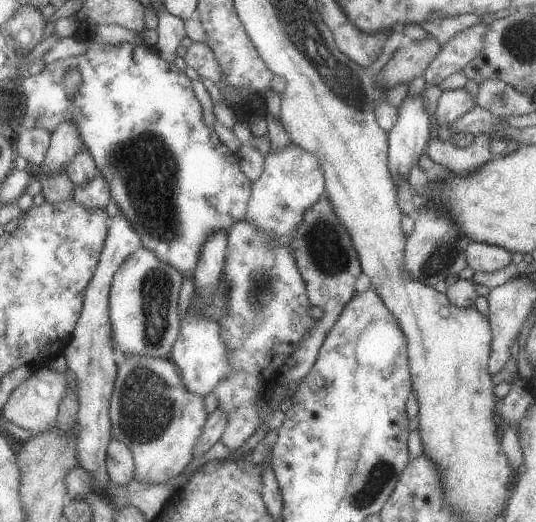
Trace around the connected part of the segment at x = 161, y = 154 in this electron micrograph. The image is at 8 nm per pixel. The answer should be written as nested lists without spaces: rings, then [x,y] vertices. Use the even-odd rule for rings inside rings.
[[[94,41],[79,55],[54,60],[36,75],[24,74],[20,81],[20,93],[23,93],[23,97],[25,97],[25,111],[23,111],[25,115],[22,119],[22,129],[41,128],[51,133],[59,122],[63,120],[73,122],[82,141],[82,147],[89,152],[98,175],[106,181],[110,197],[117,204],[118,211],[125,216],[125,219],[137,232],[141,247],[151,251],[158,260],[174,267],[179,273],[182,273],[182,277],[192,277],[203,244],[213,232],[225,232],[226,235],[226,231],[232,224],[244,219],[246,203],[250,196],[250,181],[241,173],[238,157],[219,142],[212,127],[205,126],[201,121],[201,108],[191,90],[191,80],[183,72],[180,73],[173,64],[163,61],[147,48],[129,42],[111,45]],[[71,66],[79,70],[81,81],[76,93],[68,98],[60,83],[60,77],[61,73]]]

